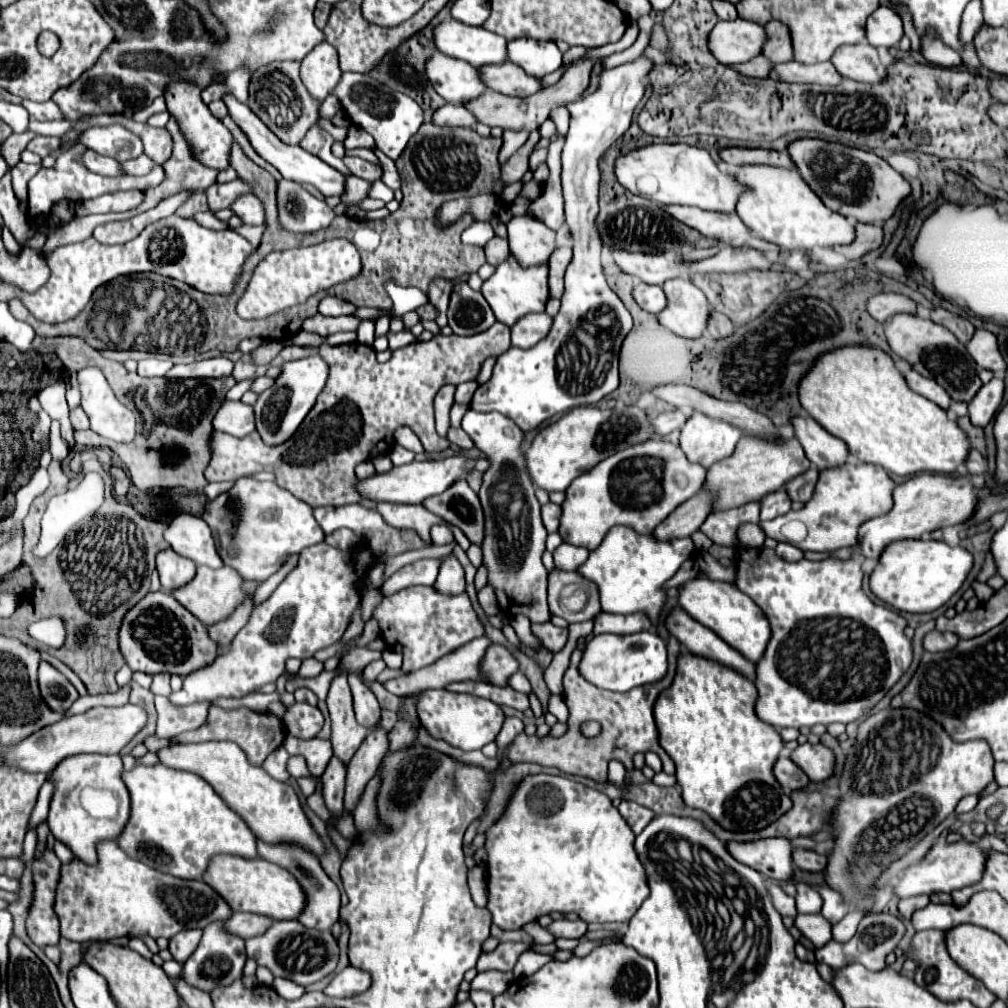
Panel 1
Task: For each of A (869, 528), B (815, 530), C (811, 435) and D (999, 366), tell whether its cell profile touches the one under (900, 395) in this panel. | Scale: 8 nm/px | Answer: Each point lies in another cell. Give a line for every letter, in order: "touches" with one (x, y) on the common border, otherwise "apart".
A: touches (930, 472)
B: touches (875, 465)
C: touches (830, 433)
D: apart

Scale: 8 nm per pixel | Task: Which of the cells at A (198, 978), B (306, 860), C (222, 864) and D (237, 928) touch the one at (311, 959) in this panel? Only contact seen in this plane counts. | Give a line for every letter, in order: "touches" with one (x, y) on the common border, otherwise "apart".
A: touches (245, 949)
B: touches (310, 927)
C: touches (286, 919)
D: touches (262, 933)

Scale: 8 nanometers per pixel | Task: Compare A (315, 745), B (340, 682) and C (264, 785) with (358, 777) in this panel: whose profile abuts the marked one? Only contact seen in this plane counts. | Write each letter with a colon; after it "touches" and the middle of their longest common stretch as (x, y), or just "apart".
A: apart
B: touches (360, 745)
C: apart

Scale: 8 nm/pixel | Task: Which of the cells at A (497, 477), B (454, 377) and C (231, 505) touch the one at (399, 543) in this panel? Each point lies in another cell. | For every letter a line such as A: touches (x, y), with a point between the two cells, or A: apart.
A: apart
B: touches (336, 506)
C: touches (317, 522)

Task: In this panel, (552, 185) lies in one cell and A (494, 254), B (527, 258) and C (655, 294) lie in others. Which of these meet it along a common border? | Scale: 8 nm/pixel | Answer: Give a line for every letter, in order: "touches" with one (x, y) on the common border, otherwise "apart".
A: apart
B: touches (541, 221)
C: apart

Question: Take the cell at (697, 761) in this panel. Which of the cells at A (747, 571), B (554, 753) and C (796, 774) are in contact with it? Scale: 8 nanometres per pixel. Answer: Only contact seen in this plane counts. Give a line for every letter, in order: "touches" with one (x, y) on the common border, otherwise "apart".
A: touches (756, 711)
B: touches (658, 731)
C: touches (776, 777)

